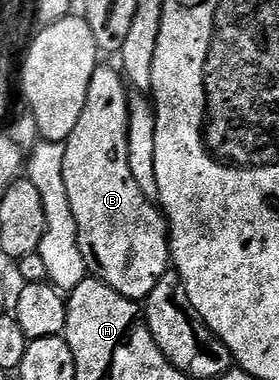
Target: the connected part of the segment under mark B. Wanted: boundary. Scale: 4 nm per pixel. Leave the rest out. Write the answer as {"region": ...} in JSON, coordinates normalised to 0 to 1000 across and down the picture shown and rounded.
{"region":[[[355,168],[330,218],[315,218],[287,324],[233,371],[229,487],[319,716],[430,776],[509,797],[613,705],[609,618],[599,574],[502,503],[502,482],[473,461],[459,224],[441,195],[409,182]]]}

